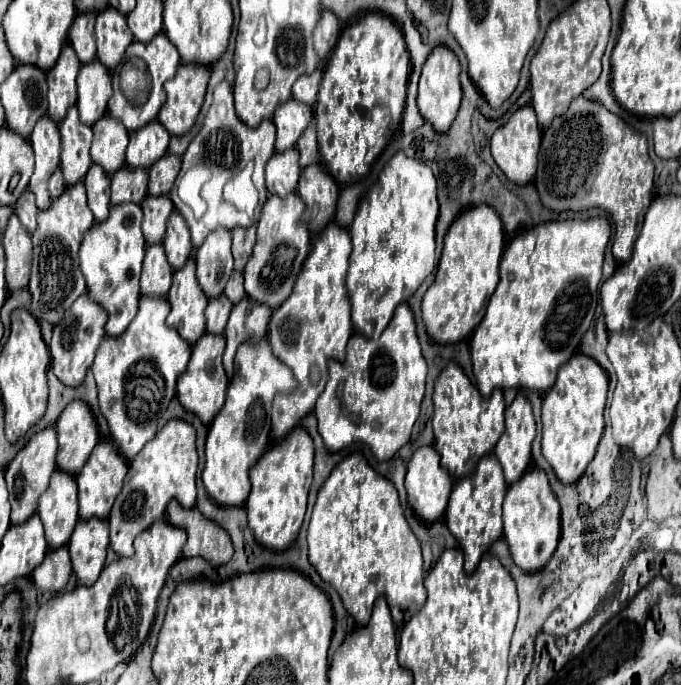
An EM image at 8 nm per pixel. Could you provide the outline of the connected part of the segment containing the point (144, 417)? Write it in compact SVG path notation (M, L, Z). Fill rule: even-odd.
M140 297L140 309L134 321L120 337L106 335L98 345L92 373L98 385L100 411L108 421L110 435L124 457L134 459L142 447L156 435L158 419L176 395L176 379L190 361L190 343L166 323L170 303L164 297Z

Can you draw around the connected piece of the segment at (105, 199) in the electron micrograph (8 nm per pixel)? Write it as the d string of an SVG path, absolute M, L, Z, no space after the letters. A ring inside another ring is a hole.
M94 163L88 169L84 183L88 191L88 207L92 209L96 221L106 219L110 209L110 175Z

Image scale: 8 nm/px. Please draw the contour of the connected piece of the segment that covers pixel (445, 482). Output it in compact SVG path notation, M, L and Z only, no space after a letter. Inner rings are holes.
M432 445L418 447L414 455L408 461L408 471L406 471L406 493L408 493L408 503L412 509L418 513L420 519L426 523L434 523L444 517L446 511L446 499L450 497L454 479L452 475L442 467L442 461L438 459L438 453L434 451Z

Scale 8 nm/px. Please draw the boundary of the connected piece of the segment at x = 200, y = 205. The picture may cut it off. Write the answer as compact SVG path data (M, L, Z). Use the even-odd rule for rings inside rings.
M222 81L214 89L214 99L206 113L202 129L190 143L188 151L182 155L182 171L170 191L174 207L188 223L194 249L204 243L208 233L216 231L218 227L226 229L226 201L222 197L222 187L232 175L242 171L248 161L254 161L254 177L258 181L258 187L264 185L264 167L266 161L274 155L274 141L276 127L270 119L260 123L256 129L248 129L238 121L232 103L232 89L226 81Z

